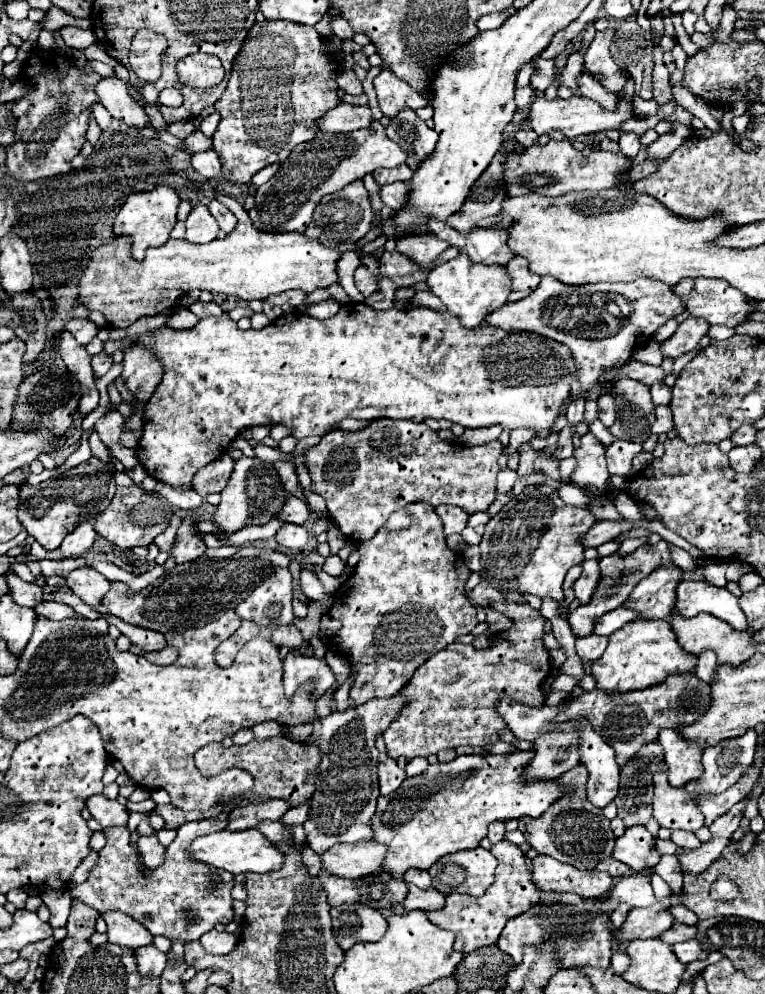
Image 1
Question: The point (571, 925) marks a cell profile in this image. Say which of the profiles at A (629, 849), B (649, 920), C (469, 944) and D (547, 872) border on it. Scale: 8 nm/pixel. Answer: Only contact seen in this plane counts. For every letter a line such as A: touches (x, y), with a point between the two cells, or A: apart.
A: apart
B: touches (614, 937)
C: touches (519, 915)
D: touches (571, 892)

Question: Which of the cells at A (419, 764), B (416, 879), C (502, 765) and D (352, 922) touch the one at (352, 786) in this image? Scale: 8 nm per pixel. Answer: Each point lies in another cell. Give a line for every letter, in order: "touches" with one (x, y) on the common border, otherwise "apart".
A: apart
B: apart
C: touches (372, 816)
D: apart

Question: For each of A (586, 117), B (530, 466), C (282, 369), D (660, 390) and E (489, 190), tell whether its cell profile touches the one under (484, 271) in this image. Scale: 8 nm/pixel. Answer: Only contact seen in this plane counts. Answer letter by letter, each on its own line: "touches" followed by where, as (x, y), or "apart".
A: apart
B: apart
C: touches (460, 320)
D: apart
E: apart

